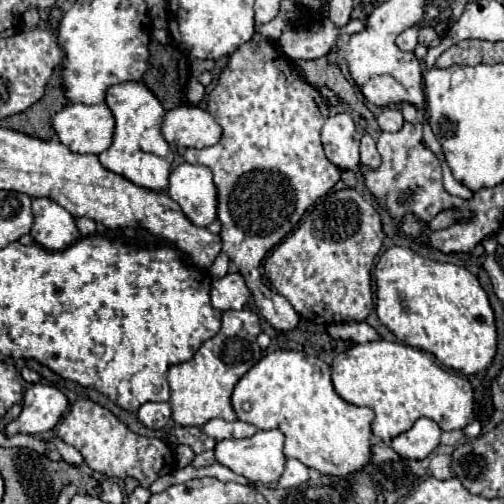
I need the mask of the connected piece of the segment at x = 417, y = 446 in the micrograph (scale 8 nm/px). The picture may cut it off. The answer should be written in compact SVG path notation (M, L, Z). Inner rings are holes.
M421 417L409 431L397 435L389 447L403 459L425 459L439 445L441 429L435 421Z

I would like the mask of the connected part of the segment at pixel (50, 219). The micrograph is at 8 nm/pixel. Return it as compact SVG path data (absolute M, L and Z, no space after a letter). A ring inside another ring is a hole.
M33 199L33 227L31 237L35 243L49 251L61 251L79 239L75 219L51 199Z

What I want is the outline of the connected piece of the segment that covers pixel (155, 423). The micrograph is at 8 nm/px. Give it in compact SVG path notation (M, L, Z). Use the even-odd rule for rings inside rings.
M145 403L137 417L149 429L163 429L171 419L171 407L169 403Z

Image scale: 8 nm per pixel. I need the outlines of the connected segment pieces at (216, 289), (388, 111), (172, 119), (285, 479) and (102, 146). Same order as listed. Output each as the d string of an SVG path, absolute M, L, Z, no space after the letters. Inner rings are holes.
M229 273L211 283L211 305L219 311L241 311L251 293L239 273Z
M383 107L381 113L377 115L377 123L383 131L399 131L403 127L403 117L397 109L391 109L391 107Z
M181 105L167 111L163 121L163 137L177 147L211 147L221 139L221 125L209 111L193 105Z
M287 459L287 467L283 471L283 477L279 479L279 487L293 487L305 481L309 481L309 467L305 467L297 459Z
M69 103L53 117L53 129L73 153L103 153L113 141L115 119L105 103Z

